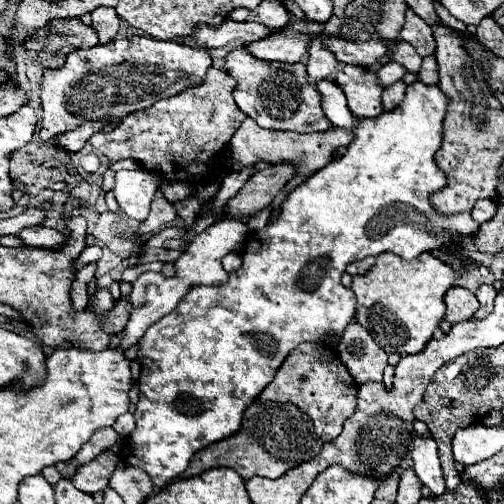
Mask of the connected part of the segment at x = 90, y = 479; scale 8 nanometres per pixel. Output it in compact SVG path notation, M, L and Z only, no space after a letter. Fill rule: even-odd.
M107 450L107 452L99 454L97 458L93 458L91 462L79 466L77 474L71 480L85 494L103 492L109 486L109 478L115 472L117 464L119 464L119 456L113 454L111 450Z

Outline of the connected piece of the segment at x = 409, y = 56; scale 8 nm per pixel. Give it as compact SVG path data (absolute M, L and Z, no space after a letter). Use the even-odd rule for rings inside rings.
M407 42L395 44L395 52L391 54L391 60L399 62L401 66L407 68L407 72L413 72L413 74L417 74L421 68L421 58L417 56L415 48L411 48L411 44L407 44Z

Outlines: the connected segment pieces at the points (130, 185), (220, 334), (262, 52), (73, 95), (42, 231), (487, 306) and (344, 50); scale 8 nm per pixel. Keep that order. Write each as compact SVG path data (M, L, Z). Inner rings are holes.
M119 170L115 172L113 194L119 208L135 220L145 220L149 214L149 204L157 190L157 182L151 172L137 170Z
M323 80L317 84L317 90L323 100L325 116L334 125L355 130L357 138L339 160L329 162L287 196L275 222L267 222L265 228L249 238L241 268L229 272L227 282L219 286L191 286L177 308L155 322L139 340L137 362L141 364L141 376L135 430L125 438L121 460L147 472L155 490L161 490L173 478L181 476L199 450L239 430L245 408L273 380L287 354L301 342L321 340L333 348L337 346L343 330L355 316L357 304L351 288L341 286L341 274L347 264L357 258L379 256L381 252L393 252L403 260L413 260L423 252L455 248L461 238L479 232L479 224L473 220L471 212L441 216L431 202L431 194L447 186L445 172L435 164L447 111L447 96L439 86L425 86L417 80L405 90L405 98L395 110L363 122L353 120L347 100L343 92L335 88L335 82ZM439 236L451 236L451 240L439 244Z
M297 22L295 26L285 26L283 32L271 34L263 40L247 44L247 52L259 60L267 62L285 62L285 64L295 64L299 62L309 48L307 36L309 32L305 30L305 22Z
M149 36L111 40L91 50L73 50L61 68L43 72L39 88L43 124L39 136L51 140L89 120L105 120L107 124L121 122L127 114L145 110L161 98L175 96L189 86L199 86L209 66L211 56L205 48L173 40L161 42Z
M35 226L35 228L25 228L23 232L19 232L19 238L33 248L43 248L43 250L55 250L55 248L63 248L65 244L65 236L63 232L55 230L55 228L45 228L45 226Z
M483 284L483 286L475 292L475 296L477 296L477 300L481 302L481 308L475 312L475 318L483 318L483 316L491 314L491 312L493 312L493 300L495 300L495 296L497 296L497 290L495 290L493 286L489 286L489 284Z
M323 36L323 46L331 50L339 62L355 64L363 68L377 64L377 60L385 56L385 44L379 40L357 42L357 40L337 38L337 36Z

